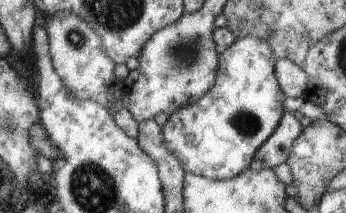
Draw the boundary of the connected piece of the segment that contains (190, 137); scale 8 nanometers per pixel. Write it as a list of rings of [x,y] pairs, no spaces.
[[[247,35],[237,39],[219,53],[217,84],[214,84],[198,101],[186,104],[170,114],[162,126],[165,148],[180,160],[186,173],[208,177],[211,180],[225,180],[240,175],[249,169],[259,148],[276,132],[283,120],[283,96],[280,81],[276,76],[277,56],[268,40]]]

